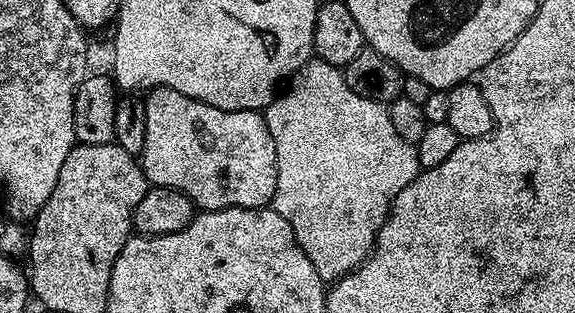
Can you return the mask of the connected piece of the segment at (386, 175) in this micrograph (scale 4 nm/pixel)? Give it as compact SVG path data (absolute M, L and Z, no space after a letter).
M316 58L291 77L263 115L275 142L277 163L277 189L271 206L287 218L303 254L319 270L319 278L326 282L343 278L369 258L395 198L423 171L416 147L399 138L386 105L355 94L338 65Z

